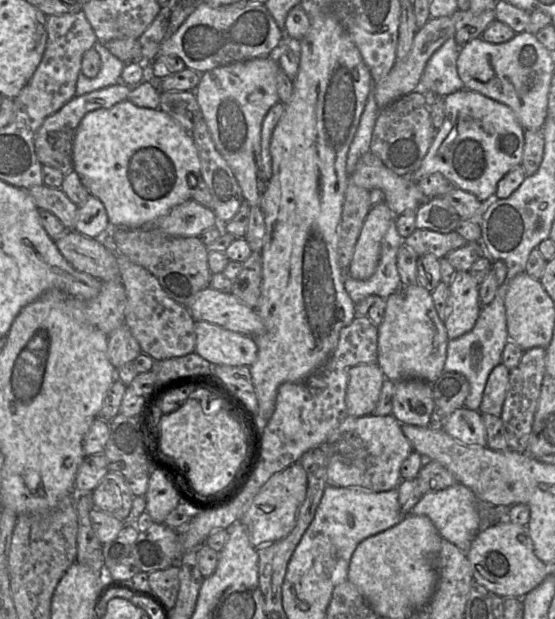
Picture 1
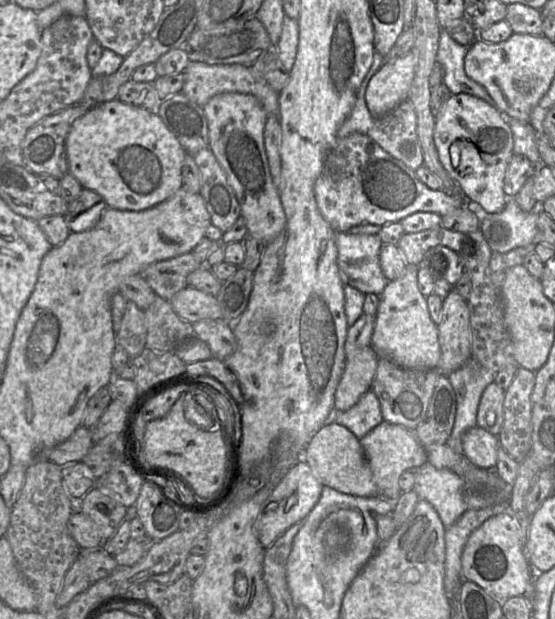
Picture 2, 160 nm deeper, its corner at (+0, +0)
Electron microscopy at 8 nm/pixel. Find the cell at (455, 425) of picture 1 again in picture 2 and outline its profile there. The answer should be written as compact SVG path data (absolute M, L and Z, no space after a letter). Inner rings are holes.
M475 426L463 434L462 445L463 454L475 466L485 470L495 469L500 448L498 436Z

